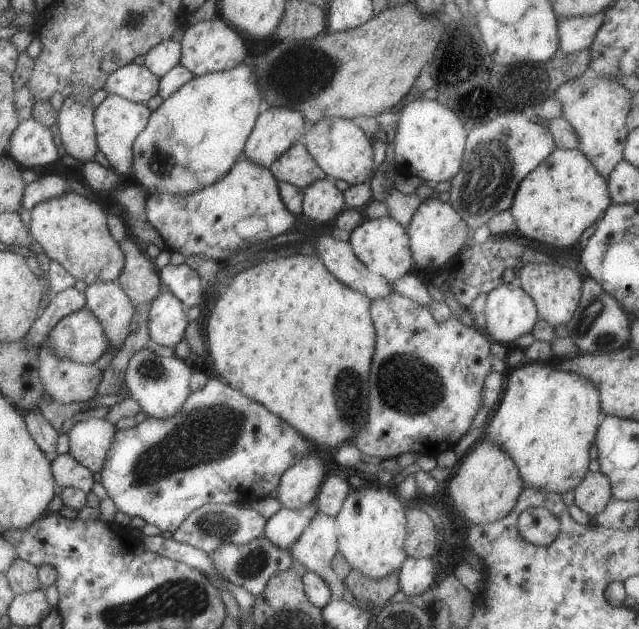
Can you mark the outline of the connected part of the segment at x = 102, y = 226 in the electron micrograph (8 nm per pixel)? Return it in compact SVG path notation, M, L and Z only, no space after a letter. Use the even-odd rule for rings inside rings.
M76 192L66 193L52 200L45 200L36 204L30 210L31 220L29 232L33 241L42 245L52 261L60 263L77 281L83 280L87 285L99 282L116 281L125 265L125 256L119 242L110 234L107 214L102 206L94 200L79 195Z

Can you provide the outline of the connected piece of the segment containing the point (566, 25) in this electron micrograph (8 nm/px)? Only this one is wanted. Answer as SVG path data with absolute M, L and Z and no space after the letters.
M604 12L579 17L558 18L559 48L566 54L592 46L596 32L604 22Z

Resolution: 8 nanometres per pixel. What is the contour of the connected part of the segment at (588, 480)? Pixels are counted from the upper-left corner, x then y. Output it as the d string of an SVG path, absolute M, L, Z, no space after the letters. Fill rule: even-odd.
M588 471L581 483L574 489L575 504L597 519L613 497L611 482L602 471Z

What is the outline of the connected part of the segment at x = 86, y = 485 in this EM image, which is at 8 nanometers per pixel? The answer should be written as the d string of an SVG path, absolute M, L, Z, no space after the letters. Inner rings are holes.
M69 452L51 461L52 474L58 486L74 487L88 494L94 484L93 472L81 465Z

